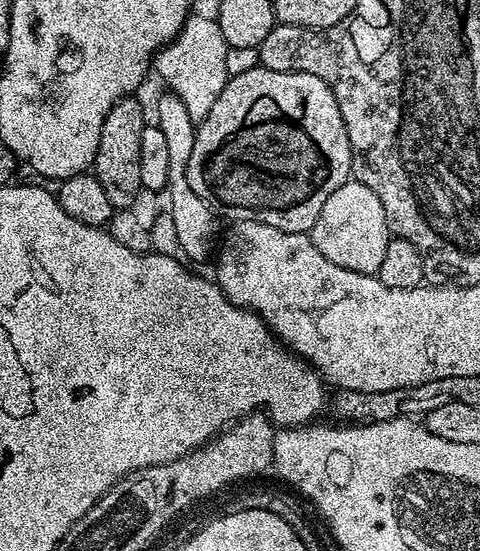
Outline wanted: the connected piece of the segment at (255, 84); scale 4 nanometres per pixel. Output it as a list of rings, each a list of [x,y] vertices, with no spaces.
[[[256,67],[244,71],[241,75],[230,76],[229,82],[219,91],[219,99],[211,111],[197,125],[195,135],[195,147],[191,147],[191,159],[187,163],[185,178],[191,183],[191,191],[199,195],[208,205],[213,206],[218,214],[229,216],[233,221],[257,220],[259,223],[267,223],[267,227],[279,227],[279,231],[288,233],[309,233],[315,227],[315,219],[319,219],[319,211],[323,211],[323,203],[332,195],[344,181],[350,180],[353,168],[353,152],[347,139],[347,131],[343,123],[343,115],[339,111],[339,103],[335,103],[335,95],[319,79],[310,73],[284,73],[283,71],[271,71]]]

